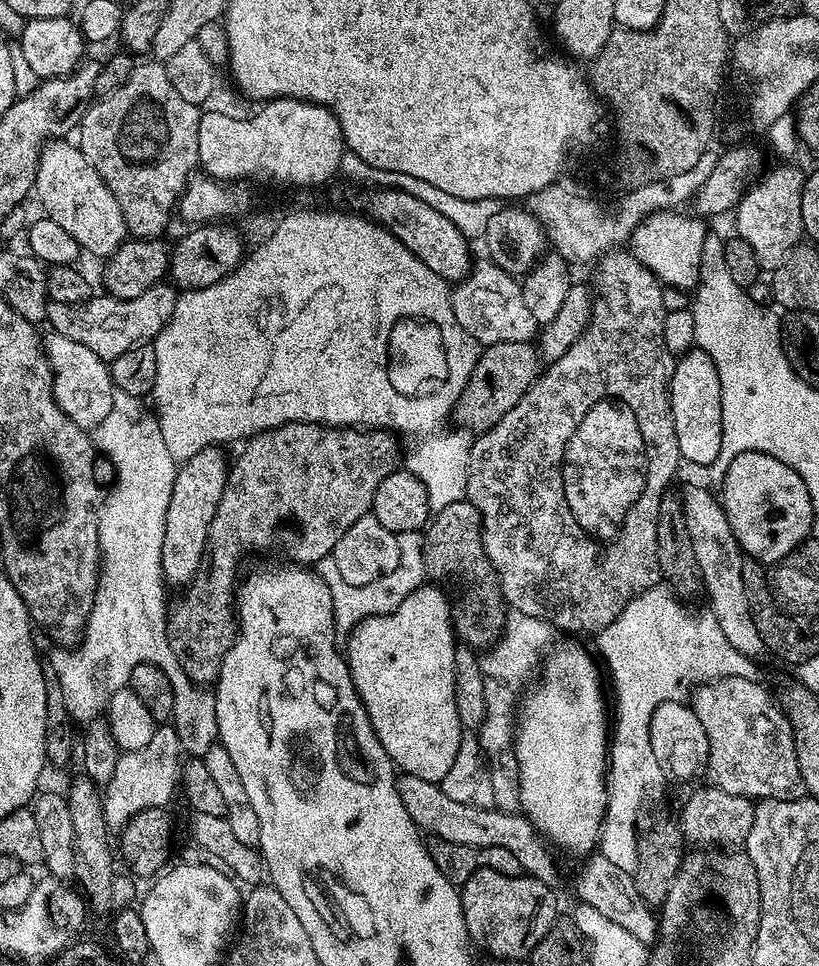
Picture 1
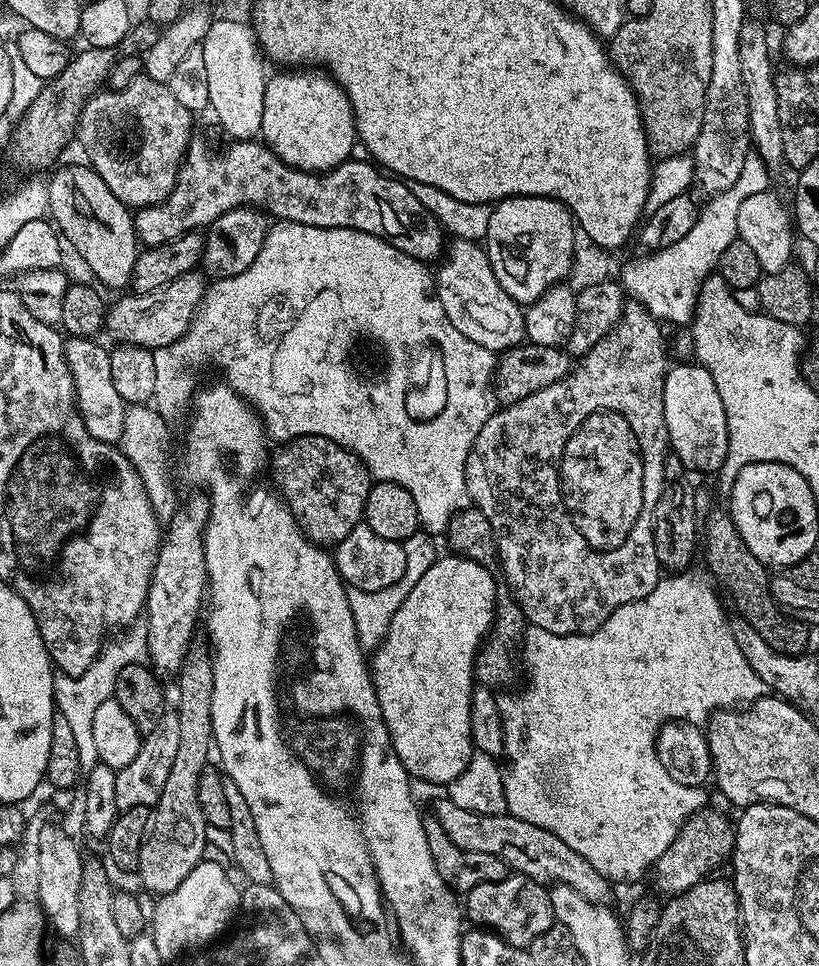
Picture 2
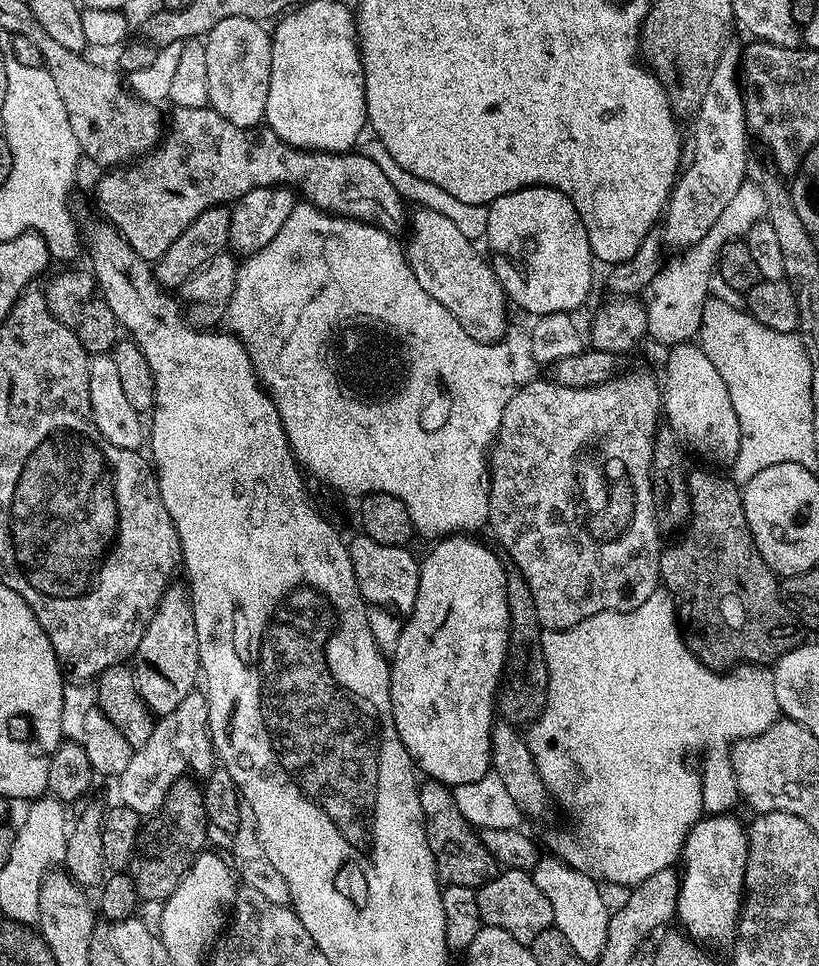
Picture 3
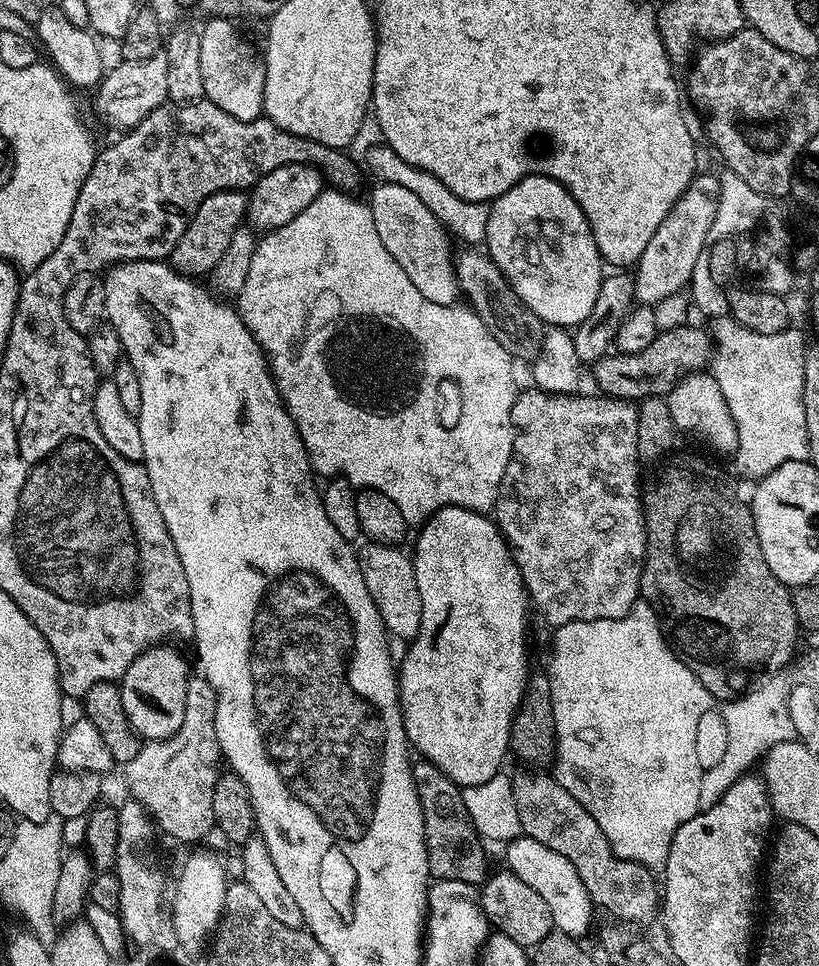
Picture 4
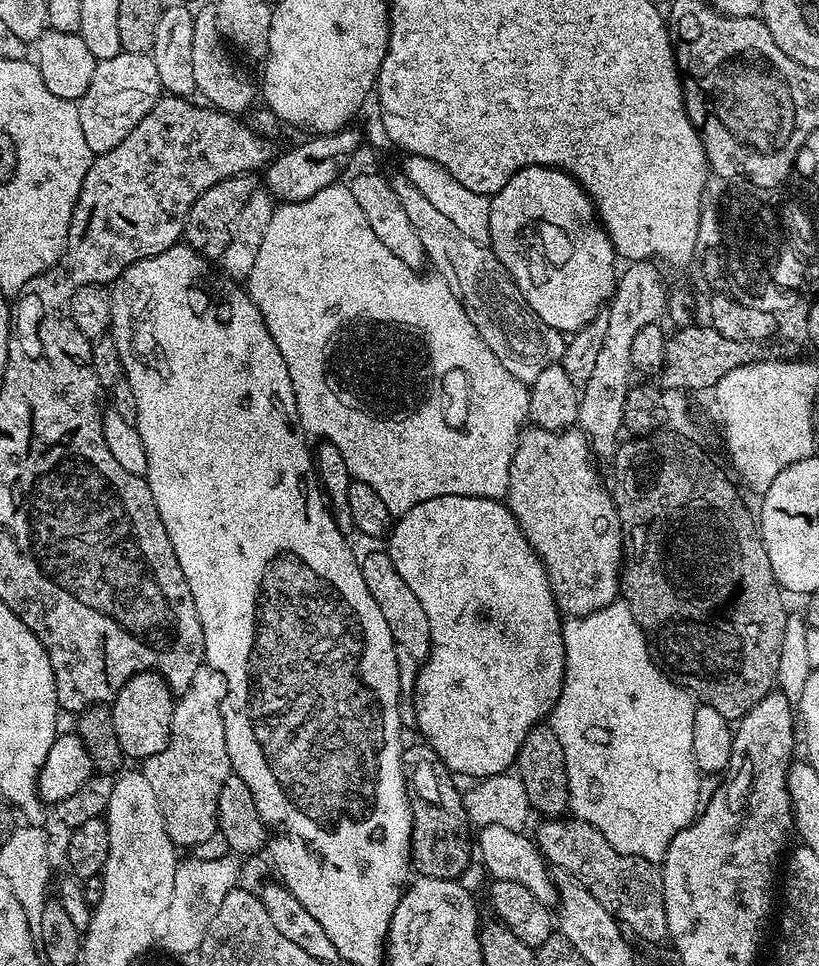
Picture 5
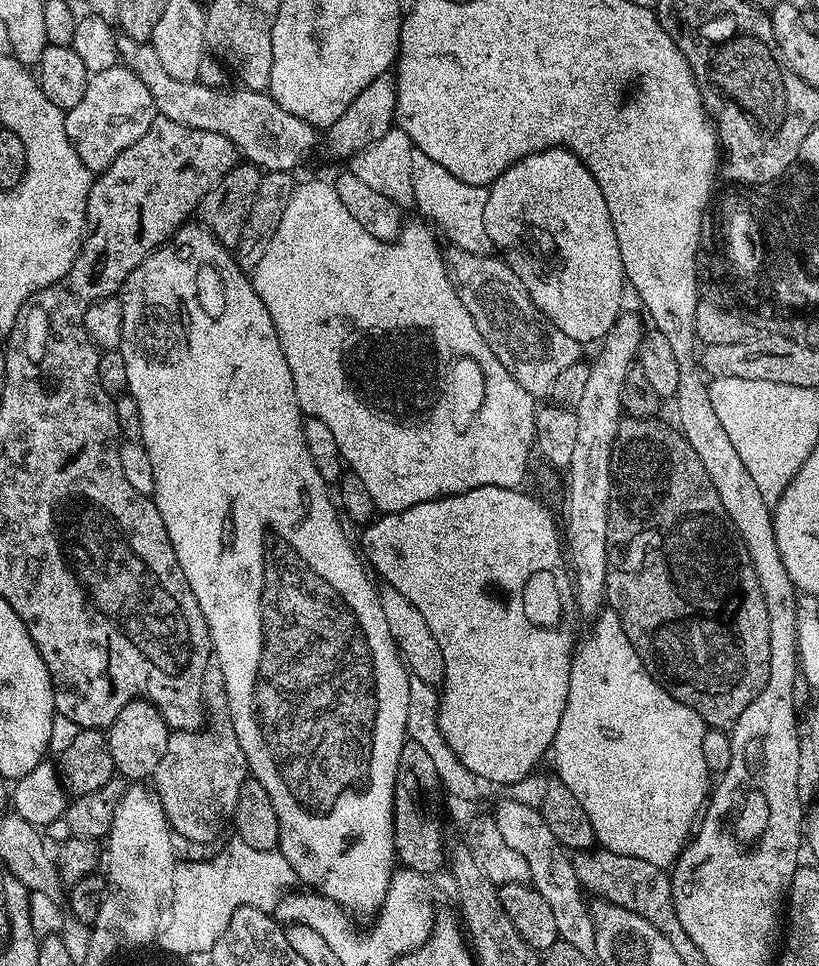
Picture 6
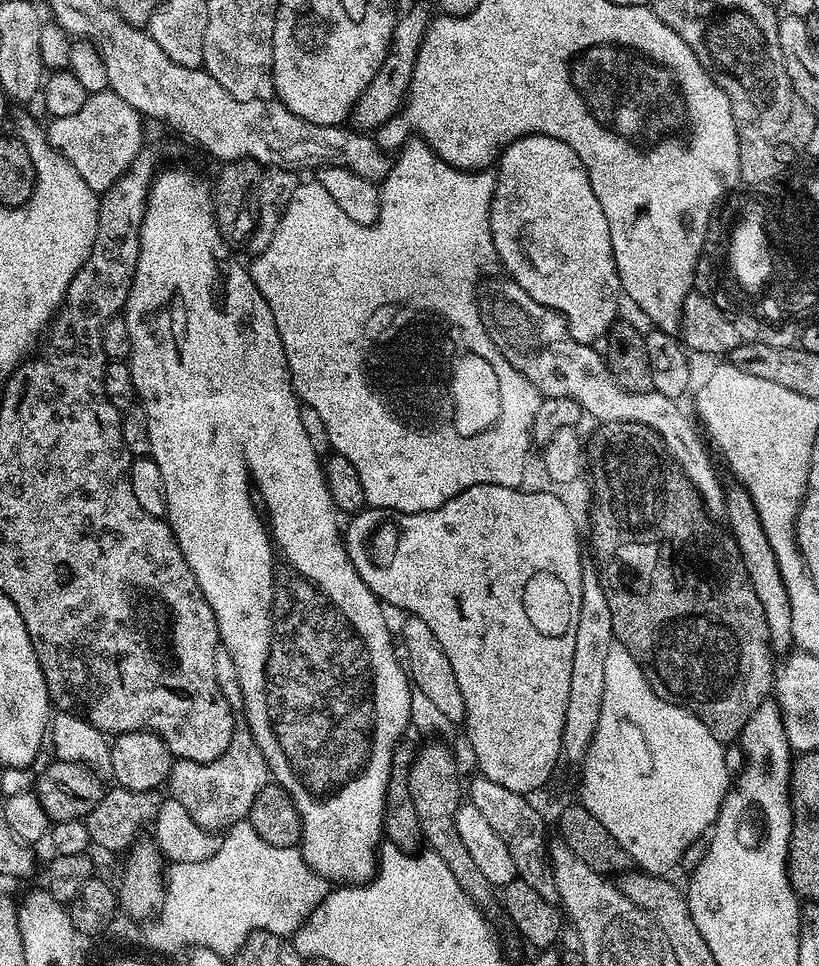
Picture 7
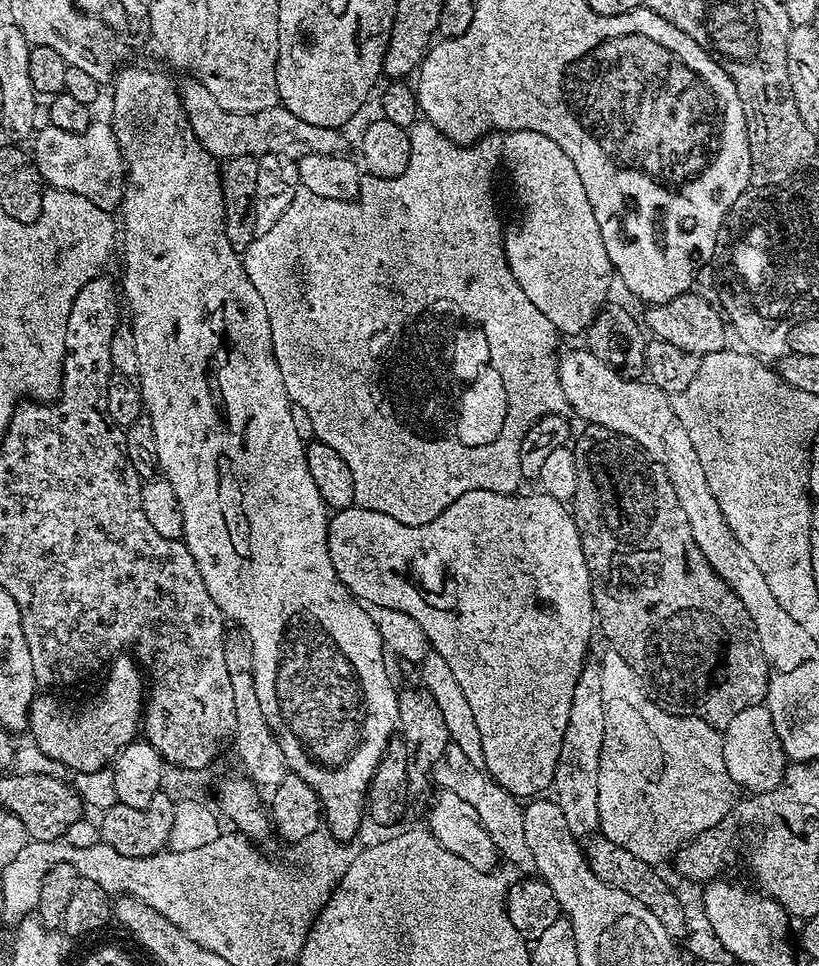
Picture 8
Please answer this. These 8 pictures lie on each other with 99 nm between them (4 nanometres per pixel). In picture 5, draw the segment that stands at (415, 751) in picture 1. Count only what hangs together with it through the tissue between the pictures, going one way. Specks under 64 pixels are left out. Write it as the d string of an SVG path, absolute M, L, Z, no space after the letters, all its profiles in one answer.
M446 494L442 498L430 498L430 502L418 502L414 510L399 517L393 523L391 532L386 537L386 551L394 568L406 581L406 586L414 590L418 602L422 602L422 610L426 610L426 622L430 622L430 638L432 649L427 660L419 665L420 673L416 676L416 693L412 700L416 703L416 724L420 727L423 743L430 745L434 754L442 758L442 762L457 777L472 776L483 778L498 776L501 772L509 771L515 765L516 755L526 742L526 734L541 723L555 708L560 691L564 685L564 634L562 631L562 613L556 607L556 596L548 581L546 570L538 558L538 554L526 542L514 514L508 509L504 500L490 498L474 498Z

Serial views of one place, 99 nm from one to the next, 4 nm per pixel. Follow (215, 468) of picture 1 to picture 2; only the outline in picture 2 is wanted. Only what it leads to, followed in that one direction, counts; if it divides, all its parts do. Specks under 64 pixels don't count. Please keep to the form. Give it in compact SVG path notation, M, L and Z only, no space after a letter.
M196 494L193 500L188 500L179 505L172 513L166 524L160 543L160 550L156 555L156 566L150 590L148 591L148 602L146 605L146 620L148 616L148 656L151 667L157 673L164 672L179 673L188 657L189 648L193 647L192 635L196 632L196 619L201 619L202 609L206 604L206 593L208 591L208 571L206 570L206 550L204 549L204 531L208 525L208 515L212 505L208 503L207 495Z

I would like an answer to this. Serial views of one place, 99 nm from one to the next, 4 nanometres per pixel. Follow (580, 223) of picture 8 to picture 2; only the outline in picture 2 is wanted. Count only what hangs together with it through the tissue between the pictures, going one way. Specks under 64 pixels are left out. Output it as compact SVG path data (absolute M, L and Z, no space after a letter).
M507 196L493 207L483 243L486 245L488 265L494 270L502 290L506 290L517 304L527 306L539 300L547 288L561 283L564 269L572 267L571 240L577 234L578 225L572 212L560 200L552 200L549 196Z

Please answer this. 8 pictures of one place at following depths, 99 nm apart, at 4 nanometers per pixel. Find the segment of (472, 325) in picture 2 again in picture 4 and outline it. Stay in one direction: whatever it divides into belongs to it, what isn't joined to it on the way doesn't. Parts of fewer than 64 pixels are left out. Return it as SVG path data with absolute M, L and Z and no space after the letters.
M383 182L376 186L366 203L372 211L374 230L378 230L378 238L382 238L382 246L386 246L390 258L406 270L406 278L418 286L418 294L422 294L422 298L430 298L430 302L439 304L457 303L461 290L460 283L456 281L453 241L448 229L413 191Z

